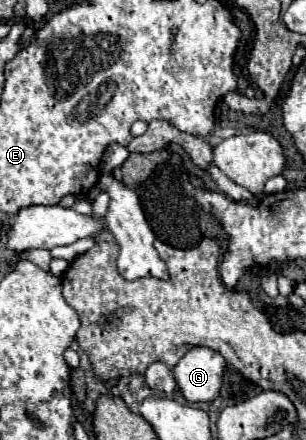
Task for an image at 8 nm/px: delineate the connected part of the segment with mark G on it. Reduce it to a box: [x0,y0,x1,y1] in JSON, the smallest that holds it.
[174,347,226,401]

